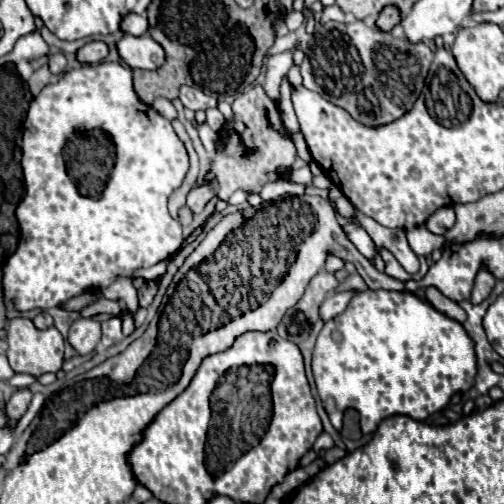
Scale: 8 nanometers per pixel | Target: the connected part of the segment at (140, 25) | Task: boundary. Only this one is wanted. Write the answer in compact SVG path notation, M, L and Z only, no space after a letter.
M128 13L122 23L120 23L120 29L128 35L144 35L148 31L148 21L142 17L142 15L136 15L136 13Z

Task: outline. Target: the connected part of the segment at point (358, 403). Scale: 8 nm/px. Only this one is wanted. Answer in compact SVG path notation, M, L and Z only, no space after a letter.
M366 289L348 303L344 313L324 323L314 347L312 373L322 403L334 401L334 407L328 411L332 425L340 431L344 411L356 409L360 413L360 429L368 435L390 415L408 415L424 421L428 415L440 411L452 395L468 391L476 377L476 353L474 341L462 323L436 311L416 293Z

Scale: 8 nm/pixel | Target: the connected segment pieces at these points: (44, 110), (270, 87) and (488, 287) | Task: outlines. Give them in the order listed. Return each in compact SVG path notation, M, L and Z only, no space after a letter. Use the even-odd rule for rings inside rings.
M98 63L98 65L82 65L80 69L72 69L68 73L64 73L60 77L60 81L56 83L50 83L46 85L40 95L30 103L30 109L28 109L28 115L26 115L26 121L24 121L24 135L22 135L22 169L24 169L24 183L26 183L26 195L24 199L18 203L16 207L16 219L18 219L18 225L20 225L20 241L18 241L18 249L8 257L8 261L2 265L2 289L4 289L4 303L6 307L10 309L16 309L16 311L32 311L32 309L50 309L50 307L56 307L84 291L90 291L90 289L106 289L112 281L120 279L120 277L130 277L132 271L140 269L140 267L152 267L164 259L168 259L170 255L174 255L180 247L182 247L182 241L184 241L184 235L182 235L182 225L170 217L168 213L168 207L166 207L166 201L168 201L168 195L182 185L184 177L186 177L186 171L188 171L188 153L186 153L186 147L182 145L182 141L176 137L172 125L168 119L164 119L160 113L156 113L150 105L142 103L136 93L134 93L134 87L132 87L132 71L130 67L122 65L122 63ZM94 131L104 131L112 145L114 145L114 151L116 151L116 163L108 175L108 181L104 185L104 191L100 197L86 197L86 195L80 195L74 179L68 175L66 171L66 161L64 161L64 147L70 139L74 139L76 135L86 135L86 133L94 133Z
M294 49L286 51L286 53L280 53L280 55L272 55L268 59L268 71L266 71L266 77L264 77L264 89L274 101L280 101L280 83L282 83L282 77L288 73L288 69L294 63L292 53L294 53Z
M482 269L482 271L478 273L478 277L476 277L476 283L474 283L472 299L470 299L470 301L472 301L474 305L482 303L484 299L488 299L490 291L494 289L494 285L496 285L496 279L494 279L486 269Z

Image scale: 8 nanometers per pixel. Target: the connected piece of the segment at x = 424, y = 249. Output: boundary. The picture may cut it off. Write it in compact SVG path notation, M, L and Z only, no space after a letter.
M424 225L414 227L412 231L406 233L408 235L408 243L412 247L412 251L416 255L430 255L434 249L440 249L444 245L444 237L442 235L432 235Z

